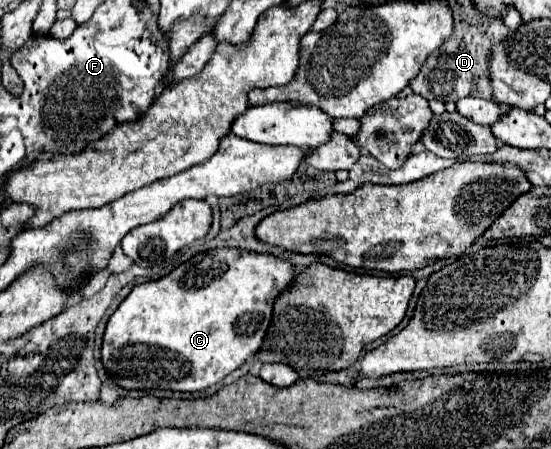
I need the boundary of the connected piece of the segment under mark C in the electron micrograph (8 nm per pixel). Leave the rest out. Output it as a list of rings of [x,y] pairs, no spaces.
[[[216,248],[196,254],[160,280],[134,286],[106,324],[102,342],[106,374],[124,390],[168,388],[174,392],[196,392],[214,386],[260,350],[272,316],[272,298],[292,282],[292,274],[292,264],[270,254]]]

